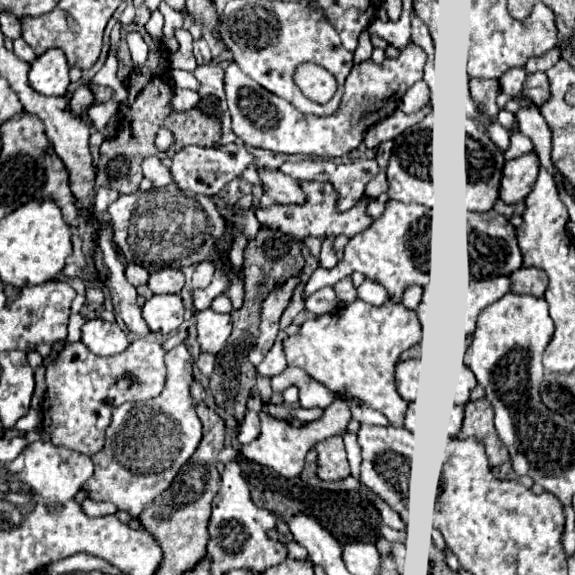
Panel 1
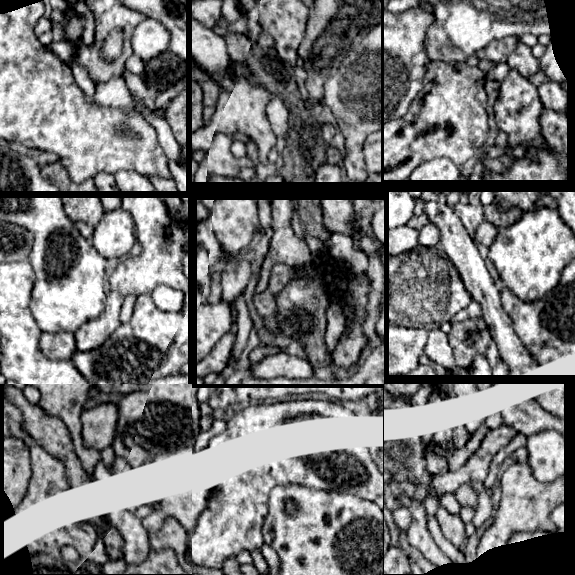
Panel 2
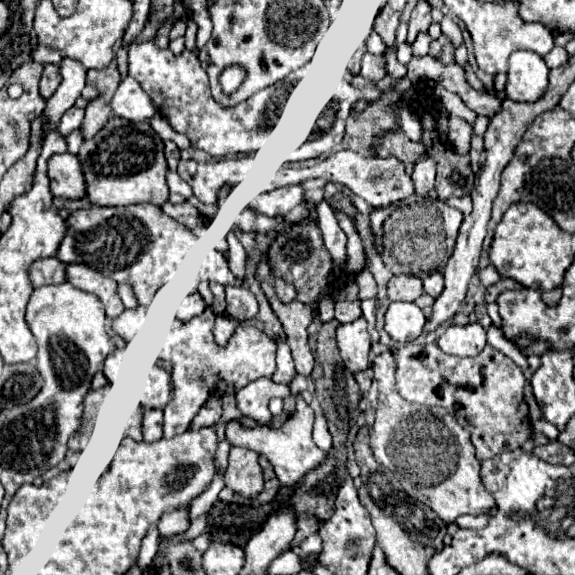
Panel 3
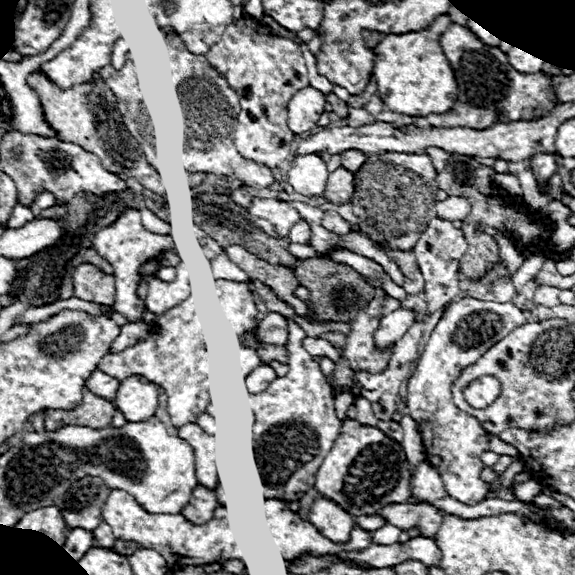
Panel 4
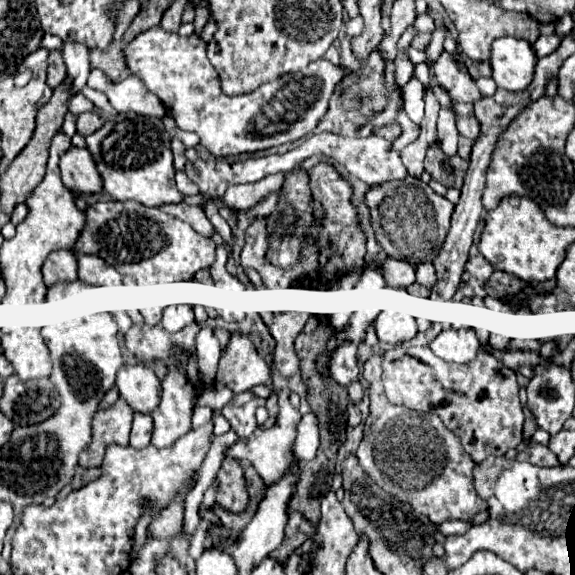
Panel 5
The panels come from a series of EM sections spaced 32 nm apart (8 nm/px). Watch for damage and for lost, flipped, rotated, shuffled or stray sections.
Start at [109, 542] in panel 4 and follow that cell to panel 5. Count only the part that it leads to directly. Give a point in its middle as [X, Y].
[0, 366]

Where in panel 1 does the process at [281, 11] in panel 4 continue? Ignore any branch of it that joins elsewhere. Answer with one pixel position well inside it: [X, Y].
[12, 397]

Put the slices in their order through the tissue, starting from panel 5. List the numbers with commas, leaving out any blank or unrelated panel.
5, 2, 3, 4, 1

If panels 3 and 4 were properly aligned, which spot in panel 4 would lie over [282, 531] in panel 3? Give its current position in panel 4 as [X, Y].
[48, 230]

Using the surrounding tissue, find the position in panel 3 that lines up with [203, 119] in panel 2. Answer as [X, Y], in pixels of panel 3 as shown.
[258, 458]

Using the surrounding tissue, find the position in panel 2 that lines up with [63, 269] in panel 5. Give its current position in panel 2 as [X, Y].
[59, 342]

